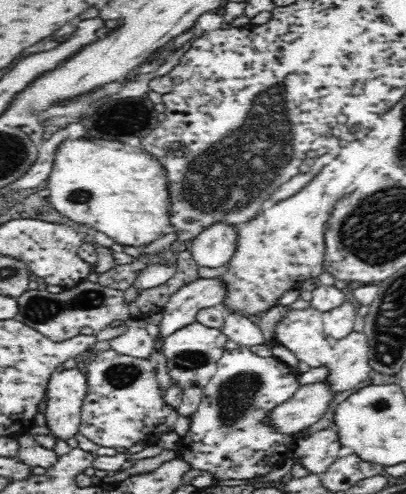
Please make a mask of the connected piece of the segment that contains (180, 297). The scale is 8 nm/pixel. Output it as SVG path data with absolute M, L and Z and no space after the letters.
M223 276L213 278L196 278L183 285L173 293L168 303L160 311L163 314L160 321L159 337L155 342L155 349L163 349L163 340L180 327L190 325L196 321L196 313L206 307L221 306L227 294Z

